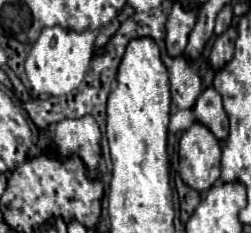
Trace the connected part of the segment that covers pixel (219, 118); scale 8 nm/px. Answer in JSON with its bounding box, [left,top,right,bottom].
[193,88,229,140]

